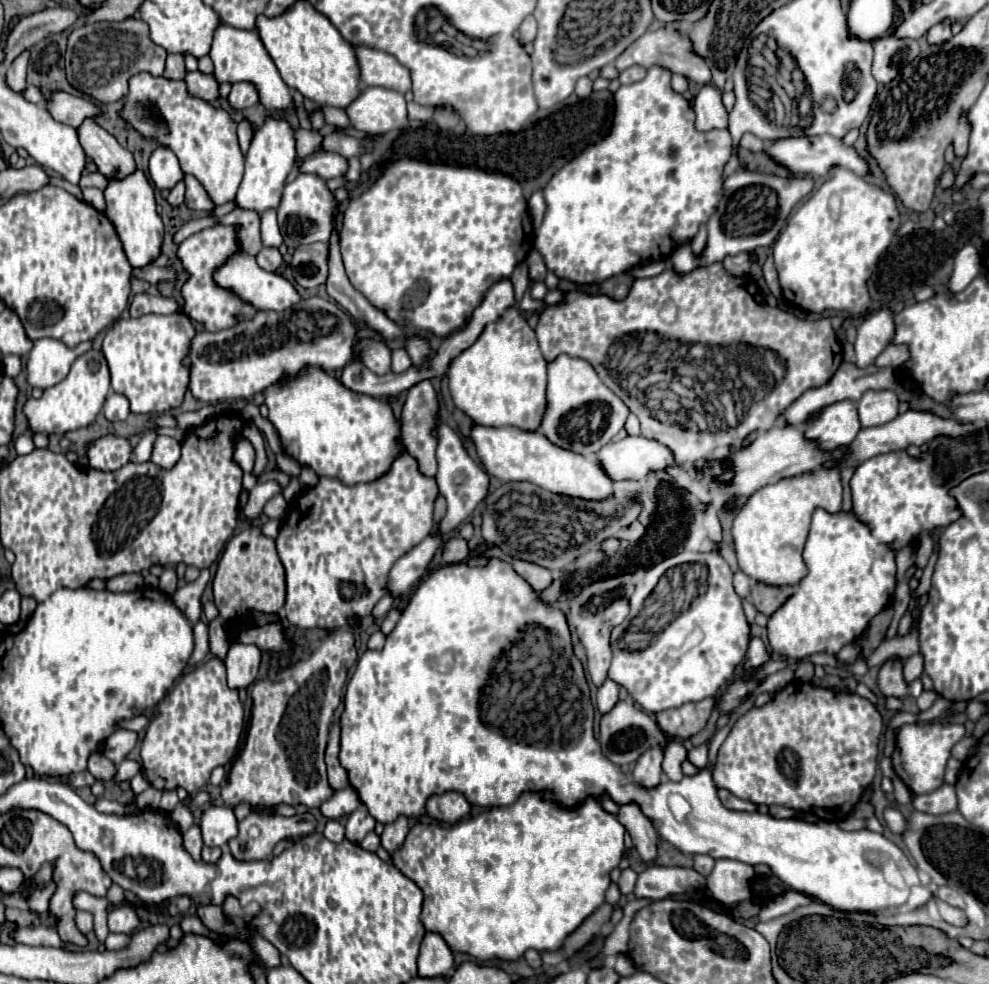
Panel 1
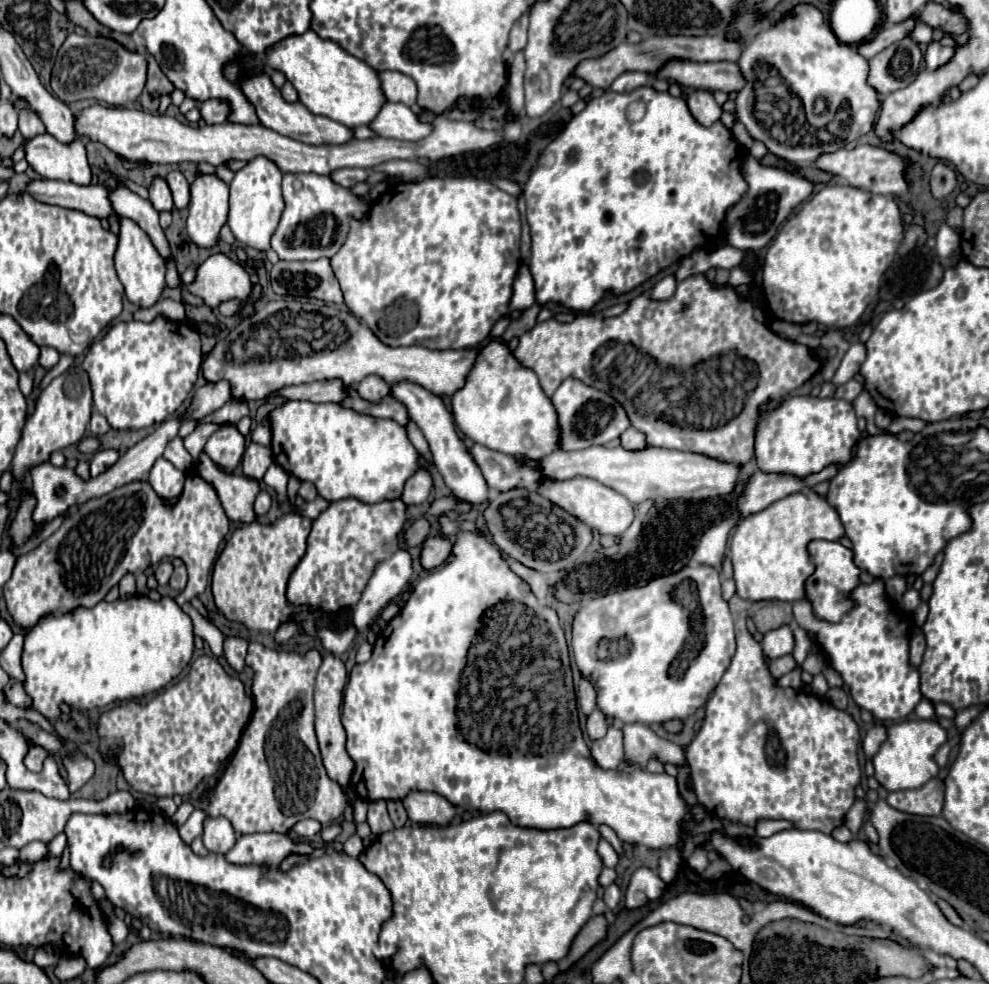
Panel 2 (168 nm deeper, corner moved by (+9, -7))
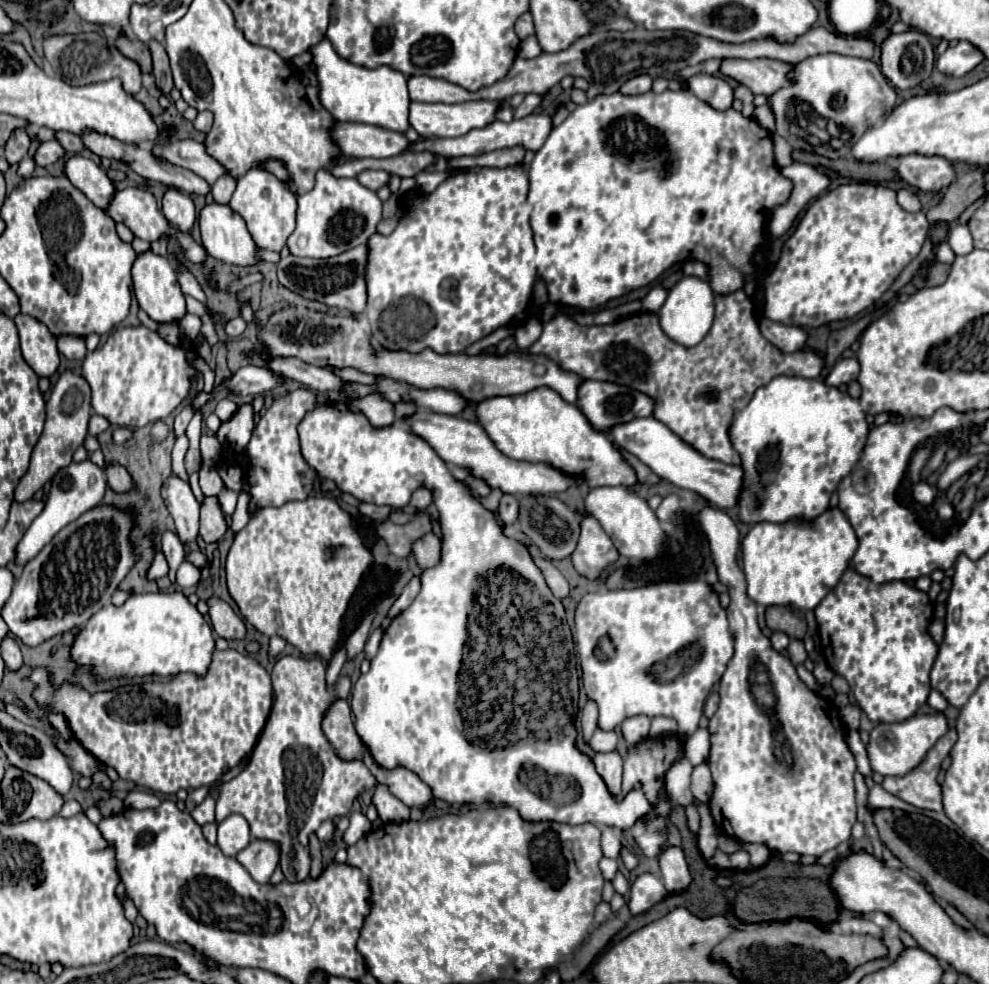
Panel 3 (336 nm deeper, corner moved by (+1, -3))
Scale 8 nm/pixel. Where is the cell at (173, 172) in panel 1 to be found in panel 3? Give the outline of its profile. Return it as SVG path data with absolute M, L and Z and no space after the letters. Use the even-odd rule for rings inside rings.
M167 190L167 194L163 196L163 214L171 224L175 224L185 234L191 234L193 224L197 220L193 200L177 190Z

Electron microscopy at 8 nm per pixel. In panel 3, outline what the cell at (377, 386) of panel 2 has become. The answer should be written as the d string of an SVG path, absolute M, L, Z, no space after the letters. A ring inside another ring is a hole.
M367 396L365 400L357 400L355 406L367 416L373 428L385 428L395 422L395 406L385 404L381 396Z

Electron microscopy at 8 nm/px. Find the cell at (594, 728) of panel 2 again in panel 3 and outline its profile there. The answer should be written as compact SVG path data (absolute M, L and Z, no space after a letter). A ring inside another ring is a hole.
M597 728L589 746L593 752L613 752L617 746L617 734L615 732L601 732L601 728Z

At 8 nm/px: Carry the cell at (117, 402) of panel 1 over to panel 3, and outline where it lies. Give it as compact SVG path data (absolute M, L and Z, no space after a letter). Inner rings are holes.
M97 414L91 416L91 420L89 420L89 434L91 436L97 436L97 434L101 434L107 428L109 428L109 422L103 416L97 416Z

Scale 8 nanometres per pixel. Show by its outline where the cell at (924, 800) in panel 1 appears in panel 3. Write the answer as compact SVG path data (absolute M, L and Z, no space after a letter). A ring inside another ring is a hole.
M954 728L935 742L935 746L927 752L923 762L913 768L905 776L885 776L883 788L893 796L925 810L941 812L941 786L937 782L937 774L941 770L943 758L947 758L953 744L957 740L957 731Z

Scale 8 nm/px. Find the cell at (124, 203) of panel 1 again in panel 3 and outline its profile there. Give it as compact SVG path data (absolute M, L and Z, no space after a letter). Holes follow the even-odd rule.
M149 250L141 256L137 256L131 274L133 274L133 288L135 288L135 296L139 300L139 306L149 314L151 320L155 320L159 324L173 324L173 322L179 322L187 314L185 296L181 292L177 272L167 258L155 256Z

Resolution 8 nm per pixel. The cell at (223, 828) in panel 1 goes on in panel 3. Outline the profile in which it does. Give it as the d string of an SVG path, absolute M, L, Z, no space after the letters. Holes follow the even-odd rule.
M231 814L219 824L217 844L225 856L237 856L237 852L249 846L249 842L251 842L249 824L241 814Z

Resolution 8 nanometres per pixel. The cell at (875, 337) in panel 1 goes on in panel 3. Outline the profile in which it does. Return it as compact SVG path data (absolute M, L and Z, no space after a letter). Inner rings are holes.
M853 358L839 360L839 362L833 366L833 370L829 372L829 376L825 378L825 384L837 388L837 386L841 386L841 384L847 384L847 382L855 380L855 378L857 378L857 372L859 372L857 360L853 360Z

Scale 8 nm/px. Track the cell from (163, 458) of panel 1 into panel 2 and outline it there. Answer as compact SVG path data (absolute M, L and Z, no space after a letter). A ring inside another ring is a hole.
M163 456L155 460L155 464L149 472L149 484L167 504L173 504L173 500L177 500L177 496L181 496L183 480L185 480L185 474L181 470L177 470Z

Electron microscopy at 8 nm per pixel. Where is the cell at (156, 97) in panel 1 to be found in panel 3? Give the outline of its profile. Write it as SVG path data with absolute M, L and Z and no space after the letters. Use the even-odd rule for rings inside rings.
M209 204L199 212L199 228L201 228L201 244L205 246L205 250L209 252L209 256L225 262L225 264L233 264L233 266L255 266L259 262L257 258L257 244L253 242L245 220L241 220L241 216L237 216L237 212L233 212L229 206L223 204Z

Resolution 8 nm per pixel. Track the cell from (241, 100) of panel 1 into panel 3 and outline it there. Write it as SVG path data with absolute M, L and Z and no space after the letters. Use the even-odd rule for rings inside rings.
M199 112L197 118L193 120L193 126L201 132L209 132L211 124L213 124L213 114L211 112Z

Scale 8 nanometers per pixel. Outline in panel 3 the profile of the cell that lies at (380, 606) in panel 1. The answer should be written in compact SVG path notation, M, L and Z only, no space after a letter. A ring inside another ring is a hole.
M339 648L339 652L335 654L335 658L331 658L329 668L327 668L327 676L325 676L325 680L327 680L327 688L331 688L331 686L337 682L343 664L345 664L345 648Z

